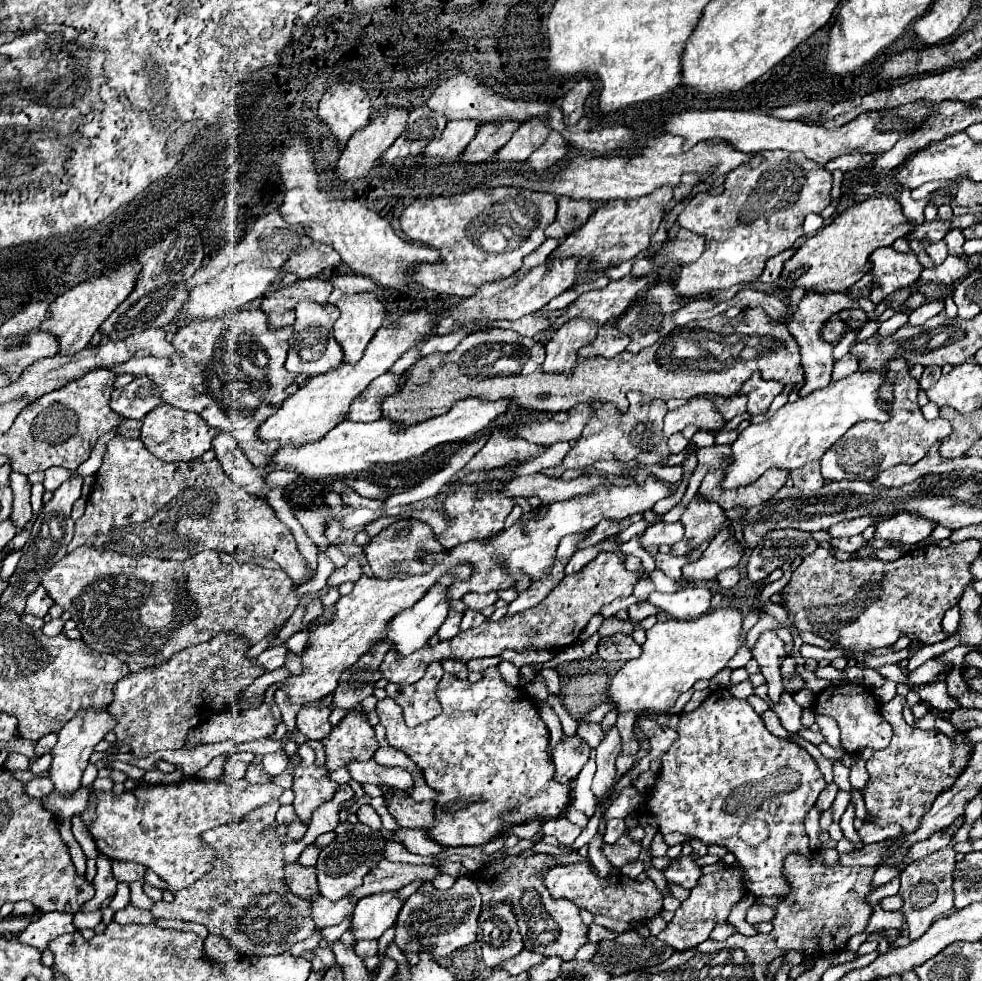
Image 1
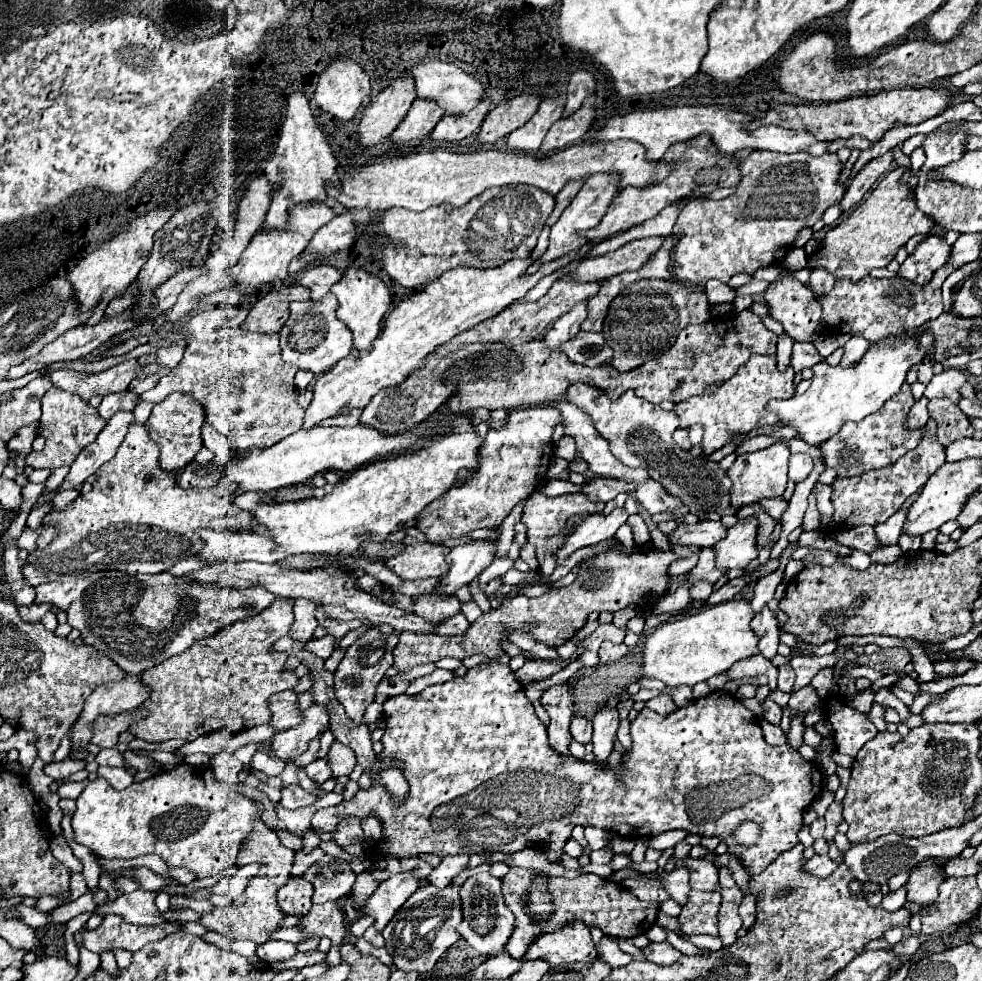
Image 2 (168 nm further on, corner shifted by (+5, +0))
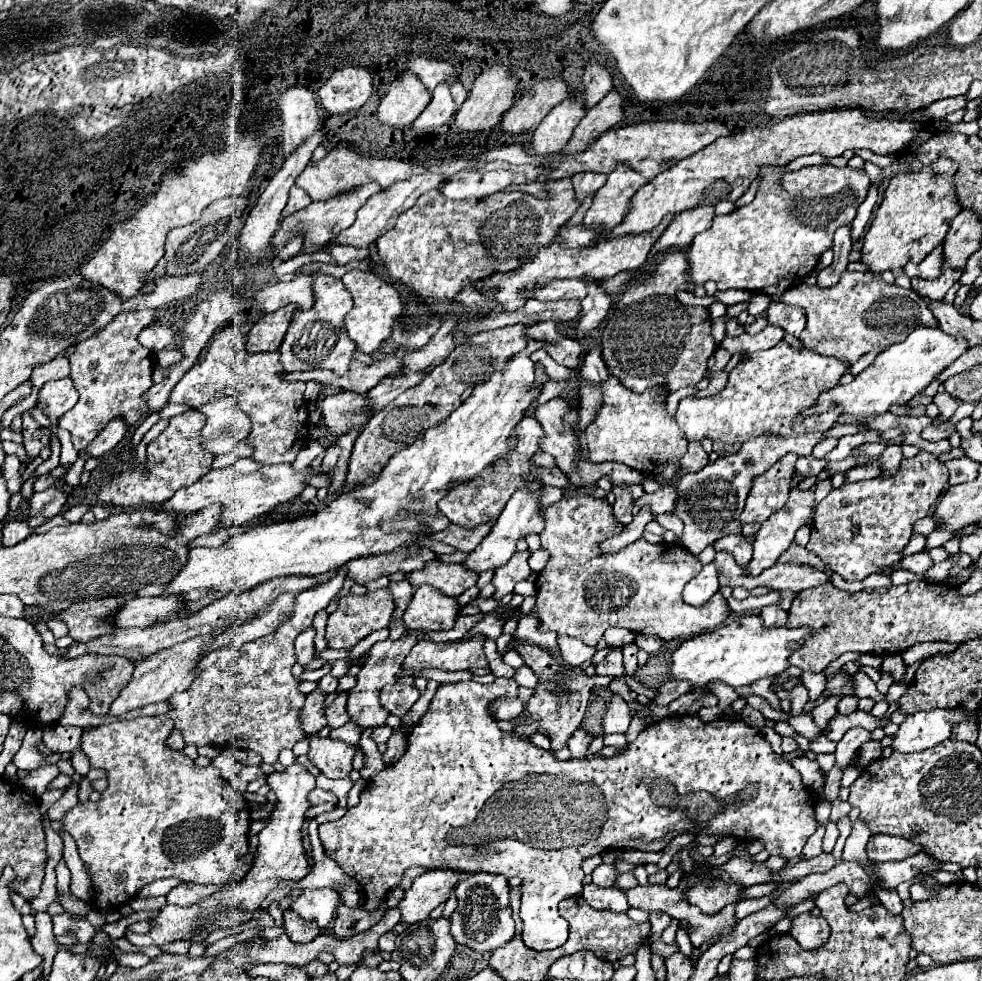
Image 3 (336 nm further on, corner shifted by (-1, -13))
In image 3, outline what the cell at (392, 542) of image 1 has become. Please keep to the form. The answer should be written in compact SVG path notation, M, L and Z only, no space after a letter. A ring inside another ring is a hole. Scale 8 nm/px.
M432 561L426 563L424 569L408 573L406 579L418 589L422 585L430 585L438 591L442 591L448 597L458 597L462 595L468 587L476 585L478 575L468 571L466 567L458 563L442 563L442 561Z

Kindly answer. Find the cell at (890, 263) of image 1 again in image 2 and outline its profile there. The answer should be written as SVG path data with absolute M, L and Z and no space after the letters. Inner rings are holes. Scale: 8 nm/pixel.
M928 234L928 238L918 246L918 250L910 254L906 262L900 266L898 276L914 284L926 284L932 280L934 272L948 262L950 252L952 246L942 236Z

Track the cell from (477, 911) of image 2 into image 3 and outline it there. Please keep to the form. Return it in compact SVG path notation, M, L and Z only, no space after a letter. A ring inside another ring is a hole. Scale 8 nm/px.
M472 875L456 885L458 909L452 913L452 937L456 943L470 947L472 951L486 955L496 947L504 947L514 935L514 919L508 905L508 879L504 875Z

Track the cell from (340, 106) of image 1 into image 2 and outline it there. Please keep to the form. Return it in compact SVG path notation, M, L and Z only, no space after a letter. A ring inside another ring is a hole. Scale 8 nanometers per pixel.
M350 58L334 60L322 74L314 92L320 110L338 120L352 120L362 100L370 94L370 78Z

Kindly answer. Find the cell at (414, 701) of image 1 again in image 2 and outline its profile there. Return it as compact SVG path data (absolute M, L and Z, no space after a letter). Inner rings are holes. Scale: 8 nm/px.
M424 664L424 666L416 666L414 670L408 670L408 672L398 672L396 676L392 678L382 678L382 682L378 684L376 692L378 694L384 694L384 696L398 696L398 694L404 694L408 684L420 676L426 676L434 670L436 666L434 664Z

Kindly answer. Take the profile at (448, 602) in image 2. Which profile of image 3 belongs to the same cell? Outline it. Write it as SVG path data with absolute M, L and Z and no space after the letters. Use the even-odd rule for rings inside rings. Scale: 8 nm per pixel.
M428 585L416 589L402 621L410 629L420 631L442 631L452 629L460 613L456 599L442 595L438 589Z

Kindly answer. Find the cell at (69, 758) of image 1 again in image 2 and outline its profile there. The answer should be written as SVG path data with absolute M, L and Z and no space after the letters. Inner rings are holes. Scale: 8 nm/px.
M126 674L118 682L108 682L98 686L90 698L78 722L72 728L72 750L84 750L90 742L90 722L98 718L98 714L122 714L126 710L142 706L142 702L150 696L152 688L142 682L142 674Z

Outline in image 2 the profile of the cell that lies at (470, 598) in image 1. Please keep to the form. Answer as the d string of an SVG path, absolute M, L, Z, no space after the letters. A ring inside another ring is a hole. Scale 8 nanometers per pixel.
M498 556L498 558L494 558L494 562L480 574L480 580L500 578L500 576L504 576L512 566L514 566L514 562L512 562L508 556Z

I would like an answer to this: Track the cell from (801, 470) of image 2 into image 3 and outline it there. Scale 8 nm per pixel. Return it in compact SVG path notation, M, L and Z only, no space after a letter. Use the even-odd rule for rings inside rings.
M798 457L796 461L796 473L804 477L816 477L824 469L826 461L824 459L814 459L814 457Z

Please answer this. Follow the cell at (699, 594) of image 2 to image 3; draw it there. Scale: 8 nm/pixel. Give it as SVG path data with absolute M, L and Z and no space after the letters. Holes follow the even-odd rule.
M708 563L702 567L702 571L684 587L684 601L688 605L700 607L704 603L708 603L708 599L712 599L712 595L718 591L718 573L714 563Z

